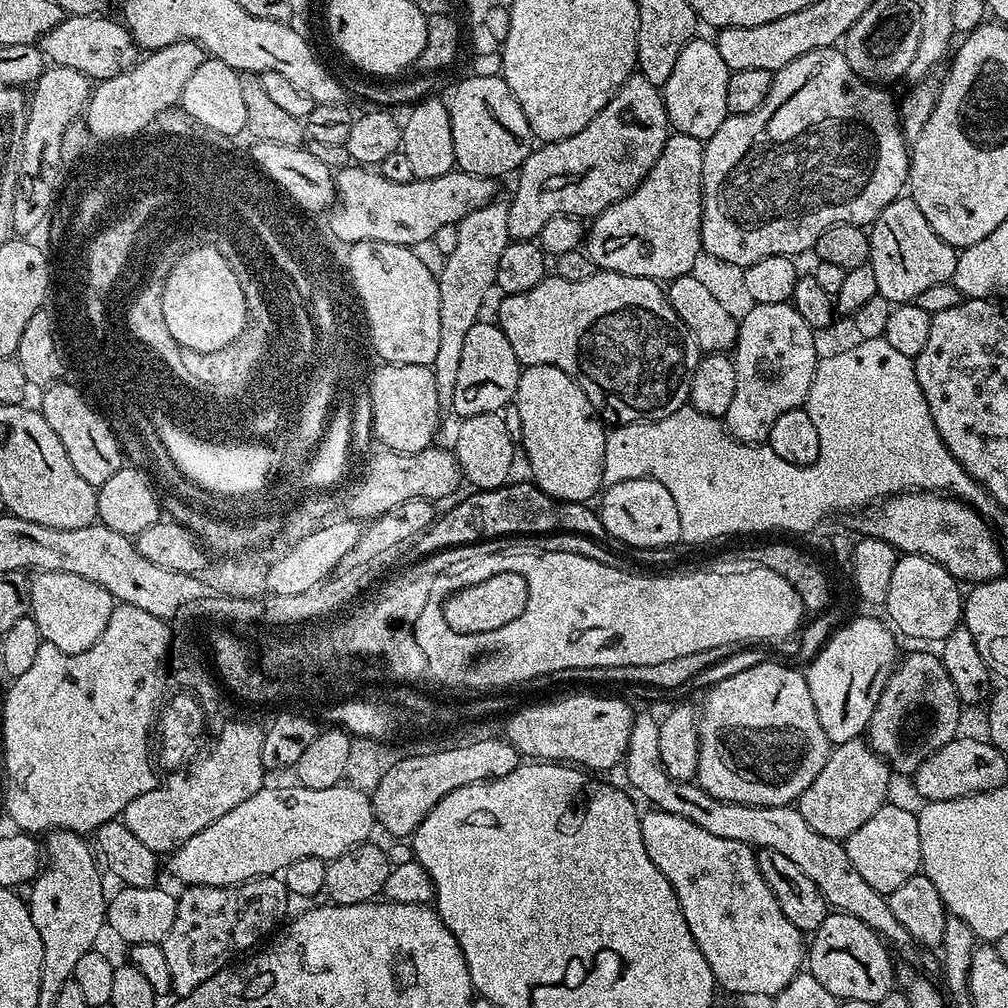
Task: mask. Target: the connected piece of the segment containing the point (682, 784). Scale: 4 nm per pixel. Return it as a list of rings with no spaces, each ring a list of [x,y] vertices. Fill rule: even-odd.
[[[641,714],[635,717],[630,730],[628,751],[622,761],[622,769],[624,768],[625,774],[628,775],[629,782],[652,803],[649,805],[653,809],[678,814],[682,818],[702,826],[702,830],[710,830],[710,834],[714,834],[718,838],[730,838],[730,842],[748,844],[753,850],[773,848],[778,854],[786,854],[786,858],[790,858],[790,862],[795,862],[802,869],[802,874],[806,874],[806,878],[810,878],[810,882],[814,882],[814,886],[818,886],[829,909],[845,912],[866,922],[866,926],[873,928],[889,945],[897,944],[898,947],[904,948],[913,943],[910,934],[906,934],[906,926],[902,926],[902,922],[898,922],[898,918],[894,918],[894,910],[890,910],[887,895],[874,890],[874,886],[870,886],[864,881],[862,874],[858,874],[858,870],[854,870],[854,862],[850,862],[850,858],[844,853],[843,843],[818,834],[818,830],[814,830],[814,826],[810,826],[810,822],[806,822],[806,818],[802,818],[799,807],[792,804],[783,804],[782,806],[727,804],[724,800],[706,794],[706,790],[702,790],[695,782],[670,778],[670,774],[666,774],[666,770],[662,766],[662,758],[658,754],[658,738],[654,734],[657,724],[657,717],[641,716]]]

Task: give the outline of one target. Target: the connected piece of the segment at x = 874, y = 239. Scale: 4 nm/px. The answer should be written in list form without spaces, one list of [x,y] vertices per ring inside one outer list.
[[[911,198],[890,202],[870,225],[868,263],[874,270],[876,291],[893,305],[915,302],[918,294],[929,286],[949,283],[956,269],[957,255],[957,249],[934,234]]]

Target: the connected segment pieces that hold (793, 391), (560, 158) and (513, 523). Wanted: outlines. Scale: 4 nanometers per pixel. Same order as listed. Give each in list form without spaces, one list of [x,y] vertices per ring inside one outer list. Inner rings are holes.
[[[791,302],[752,304],[749,309],[744,317],[739,317],[736,346],[730,352],[734,362],[734,399],[722,423],[734,439],[760,446],[767,441],[780,415],[807,405],[818,359],[817,333]]]
[[[633,74],[629,76],[626,83],[614,94],[614,98],[610,98],[610,102],[606,102],[606,106],[602,106],[602,110],[598,110],[598,114],[594,114],[594,118],[590,118],[590,122],[586,126],[582,126],[582,130],[578,130],[578,134],[574,134],[570,138],[541,143],[539,147],[528,155],[526,162],[515,173],[514,181],[516,180],[516,189],[512,192],[512,198],[510,197],[507,201],[509,208],[509,234],[511,239],[532,240],[533,238],[539,237],[542,226],[546,226],[546,222],[550,222],[550,218],[554,218],[555,216],[594,218],[599,212],[606,210],[614,202],[626,198],[642,183],[646,178],[646,174],[650,174],[654,162],[658,162],[658,154],[662,154],[662,150],[666,146],[669,135],[670,125],[668,123],[668,115],[666,114],[666,106],[664,105],[664,97],[661,89],[655,88],[642,75]]]
[[[509,482],[500,488],[473,491],[465,500],[457,499],[448,513],[441,515],[418,537],[421,557],[432,556],[447,548],[476,544],[501,537],[538,537],[566,532],[599,541],[602,536],[600,513],[595,507],[579,500],[555,500],[534,482]],[[592,507],[592,508],[588,508]]]

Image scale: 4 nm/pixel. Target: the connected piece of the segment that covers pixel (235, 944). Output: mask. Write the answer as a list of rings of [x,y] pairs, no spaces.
[[[279,875],[259,876],[225,888],[194,884],[183,891],[176,896],[174,926],[170,926],[170,934],[159,944],[170,970],[171,995],[176,998],[194,994],[202,982],[229,967],[239,952],[255,949],[267,932],[275,933],[286,917],[289,893]]]

